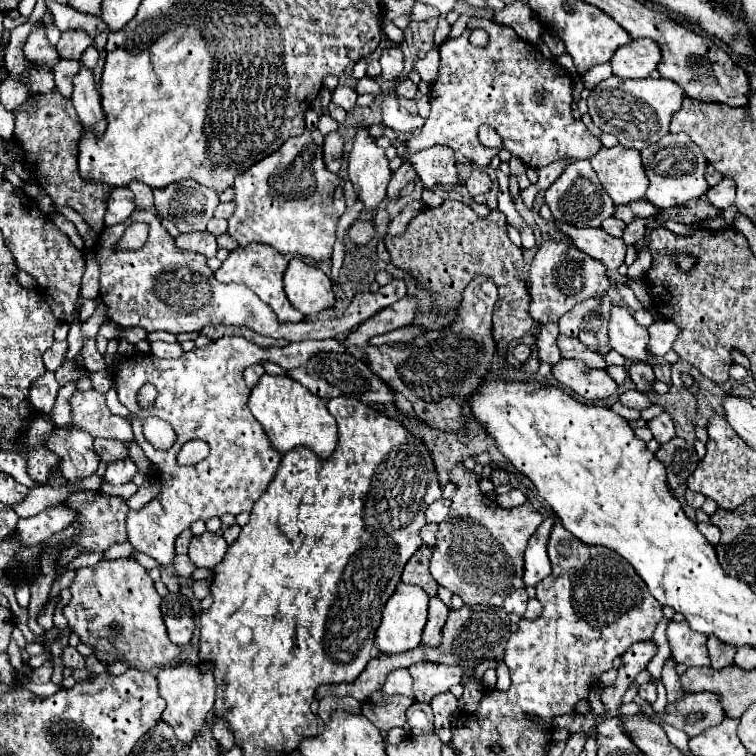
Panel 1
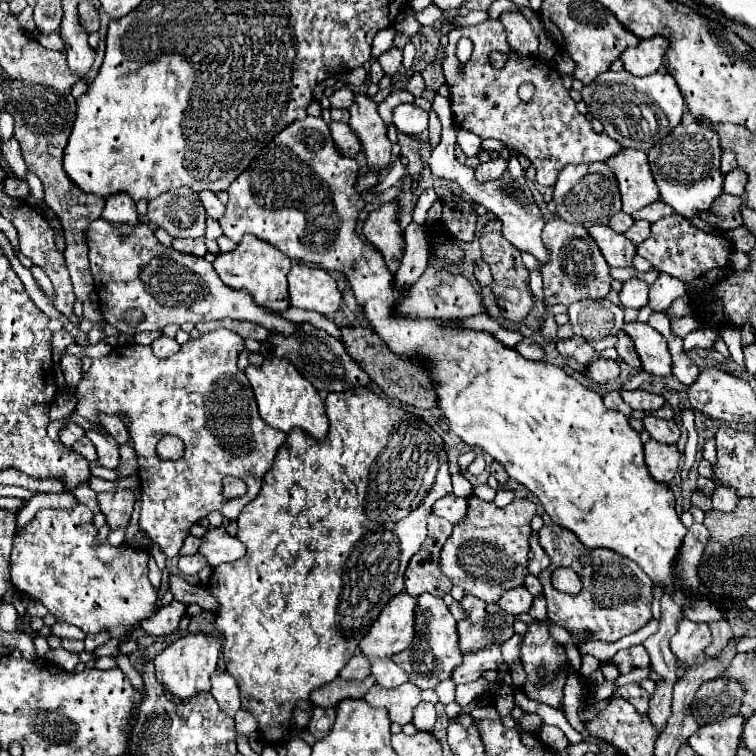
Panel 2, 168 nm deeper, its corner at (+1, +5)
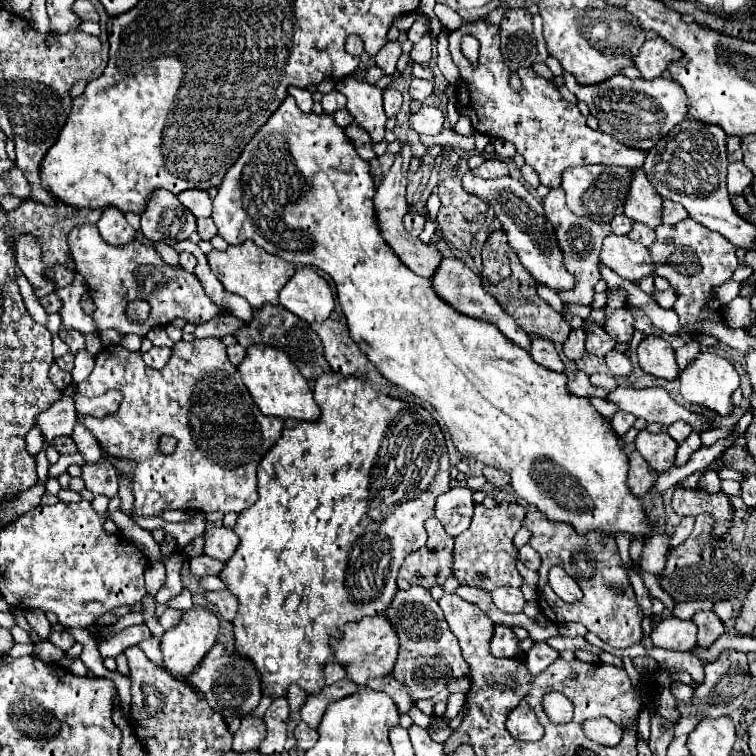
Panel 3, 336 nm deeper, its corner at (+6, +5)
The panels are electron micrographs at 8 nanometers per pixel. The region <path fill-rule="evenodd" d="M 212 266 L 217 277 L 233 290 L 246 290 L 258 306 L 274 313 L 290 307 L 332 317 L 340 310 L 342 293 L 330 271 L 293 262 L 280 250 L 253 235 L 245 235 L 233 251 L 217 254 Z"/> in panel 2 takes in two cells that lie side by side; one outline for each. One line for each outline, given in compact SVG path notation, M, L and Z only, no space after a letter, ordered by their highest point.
M245 235L233 251L217 254L212 266L217 277L233 290L246 290L258 306L274 313L282 313L290 308L288 298L288 273L292 259L280 250L253 235Z
M293 262L288 273L290 307L332 317L340 310L342 293L330 271Z

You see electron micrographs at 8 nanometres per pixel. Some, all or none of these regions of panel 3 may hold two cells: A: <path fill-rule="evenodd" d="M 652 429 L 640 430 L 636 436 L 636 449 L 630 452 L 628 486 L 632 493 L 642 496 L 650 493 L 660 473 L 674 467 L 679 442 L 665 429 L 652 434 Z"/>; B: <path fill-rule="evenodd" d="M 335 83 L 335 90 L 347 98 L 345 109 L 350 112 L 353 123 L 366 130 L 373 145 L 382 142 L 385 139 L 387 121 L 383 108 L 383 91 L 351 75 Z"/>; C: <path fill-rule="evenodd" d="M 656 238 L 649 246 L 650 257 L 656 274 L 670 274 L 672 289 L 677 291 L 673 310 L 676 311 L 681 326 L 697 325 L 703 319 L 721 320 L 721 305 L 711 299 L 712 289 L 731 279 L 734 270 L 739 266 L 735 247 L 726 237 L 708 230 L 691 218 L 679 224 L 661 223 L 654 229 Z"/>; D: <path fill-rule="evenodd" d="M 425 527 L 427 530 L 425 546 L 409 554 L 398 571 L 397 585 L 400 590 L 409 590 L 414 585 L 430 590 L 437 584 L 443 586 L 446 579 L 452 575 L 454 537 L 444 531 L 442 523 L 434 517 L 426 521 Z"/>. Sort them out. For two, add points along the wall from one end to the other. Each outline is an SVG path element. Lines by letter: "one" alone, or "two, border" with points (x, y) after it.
A: two, border (637, 449), (641, 456), (659, 473)
B: one
C: one
D: one

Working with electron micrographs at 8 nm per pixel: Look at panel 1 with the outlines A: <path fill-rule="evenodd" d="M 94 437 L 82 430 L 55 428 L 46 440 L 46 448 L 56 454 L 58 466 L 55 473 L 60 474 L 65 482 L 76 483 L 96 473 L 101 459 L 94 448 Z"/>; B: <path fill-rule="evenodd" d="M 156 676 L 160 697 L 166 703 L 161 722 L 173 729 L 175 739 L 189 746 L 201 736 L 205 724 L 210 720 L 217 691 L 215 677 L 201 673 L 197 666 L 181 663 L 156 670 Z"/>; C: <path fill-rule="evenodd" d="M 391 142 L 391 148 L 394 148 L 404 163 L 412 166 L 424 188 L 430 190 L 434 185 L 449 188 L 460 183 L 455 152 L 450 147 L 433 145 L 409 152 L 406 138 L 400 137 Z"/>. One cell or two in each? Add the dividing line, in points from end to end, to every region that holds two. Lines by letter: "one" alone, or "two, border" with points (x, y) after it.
A: one
B: one
C: one

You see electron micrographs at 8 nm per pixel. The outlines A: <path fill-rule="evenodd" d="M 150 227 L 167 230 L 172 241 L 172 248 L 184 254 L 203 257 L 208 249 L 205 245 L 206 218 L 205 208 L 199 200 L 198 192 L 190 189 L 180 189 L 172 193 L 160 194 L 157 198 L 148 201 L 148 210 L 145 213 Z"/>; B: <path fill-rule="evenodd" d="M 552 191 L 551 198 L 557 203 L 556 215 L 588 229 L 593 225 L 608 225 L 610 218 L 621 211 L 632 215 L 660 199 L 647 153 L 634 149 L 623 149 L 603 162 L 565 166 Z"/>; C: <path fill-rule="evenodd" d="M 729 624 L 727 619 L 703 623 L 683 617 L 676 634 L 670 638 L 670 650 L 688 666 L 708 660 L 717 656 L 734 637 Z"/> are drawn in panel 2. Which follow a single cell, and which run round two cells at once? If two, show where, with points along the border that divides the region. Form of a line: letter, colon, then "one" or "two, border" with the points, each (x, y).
A: two, border (203, 237), (177, 237), (173, 239)
B: two, border (606, 161), (605, 163), (616, 177), (622, 210)
C: two, border (708, 623), (711, 638), (703, 651), (708, 656)

